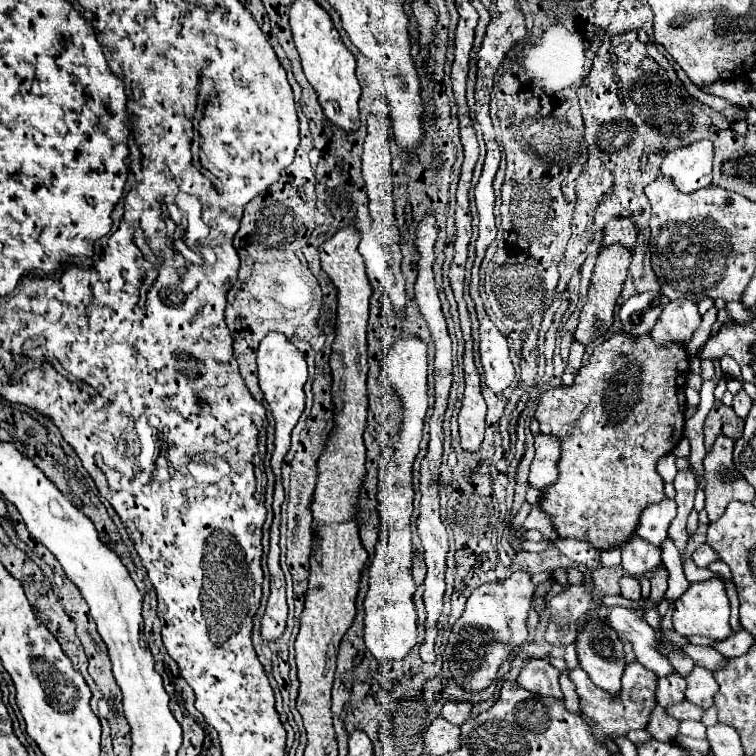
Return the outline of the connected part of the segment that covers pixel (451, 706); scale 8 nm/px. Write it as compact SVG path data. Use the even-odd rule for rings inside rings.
M448 702L442 708L442 718L462 726L470 718L470 710L472 710L472 702Z

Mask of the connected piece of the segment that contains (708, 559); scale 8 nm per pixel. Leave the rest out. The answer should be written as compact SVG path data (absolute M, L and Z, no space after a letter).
M702 544L702 546L698 546L696 552L692 554L692 560L694 560L694 564L696 564L698 568L708 568L712 562L718 562L720 556L718 556L708 544Z

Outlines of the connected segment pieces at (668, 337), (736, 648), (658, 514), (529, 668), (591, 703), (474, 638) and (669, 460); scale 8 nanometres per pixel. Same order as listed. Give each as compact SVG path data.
M674 300L668 302L662 314L656 320L656 326L652 328L656 344L664 342L690 342L692 334L700 326L702 316L698 312L696 302L692 300Z
M740 630L738 634L732 634L730 638L716 642L714 648L728 658L738 658L744 656L752 646L754 646L754 636L748 630Z
M664 498L658 504L650 504L646 512L642 512L638 526L636 526L636 536L660 546L664 538L668 536L668 528L676 516L676 502Z
M528 660L518 676L518 684L538 696L562 698L560 692L560 672L546 660Z
M634 662L634 664L626 664L624 676L622 676L622 690L620 694L610 694L604 692L600 688L596 688L592 684L592 680L586 676L586 672L582 672L582 668L574 668L568 672L570 680L576 686L578 698L580 698L580 714L592 718L592 726L590 732L592 736L606 744L606 740L614 740L618 736L626 736L630 730L644 730L650 722L650 714L656 708L656 686L658 686L658 678L654 672L646 670L642 664Z
M518 570L506 580L482 584L470 594L466 610L452 628L444 652L450 666L450 674L462 688L470 692L488 688L498 668L508 660L514 648L526 644L530 636L526 618L532 610L534 592L536 584L532 582L532 574L526 570Z
M670 452L670 454L666 454L666 456L658 462L658 474L660 474L662 478L674 478L674 476L678 474L678 468L676 468L674 460L676 460L676 456Z

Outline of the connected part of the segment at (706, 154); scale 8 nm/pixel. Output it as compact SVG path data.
M700 140L690 146L670 150L660 172L670 176L678 190L696 192L712 184L712 162L714 144L710 140Z

